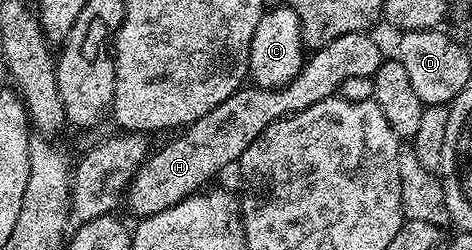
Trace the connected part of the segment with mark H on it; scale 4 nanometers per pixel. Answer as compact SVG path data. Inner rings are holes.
M357 31L356 33L344 33L344 37L336 37L336 41L317 48L311 54L314 56L311 59L309 56L305 60L300 73L296 77L292 77L292 81L288 81L288 85L283 87L255 87L253 85L239 87L236 93L232 93L232 97L220 101L220 105L216 105L216 109L204 113L204 117L200 117L190 124L185 128L184 133L175 134L178 136L171 143L164 144L159 151L157 148L138 167L138 172L132 177L126 190L125 210L130 210L134 214L135 220L140 220L152 217L156 213L164 213L164 209L172 209L172 205L184 201L188 196L199 194L209 184L206 182L216 178L225 167L233 168L237 164L238 158L244 153L244 149L248 149L248 145L252 145L252 141L256 141L256 137L260 137L260 133L264 133L264 129L268 129L268 125L272 125L272 121L280 121L284 117L295 115L316 105L316 101L331 98L337 92L334 91L337 87L345 85L346 79L369 80L376 73L376 69L380 69L384 58L384 52L378 48L378 43L372 36L373 34Z

